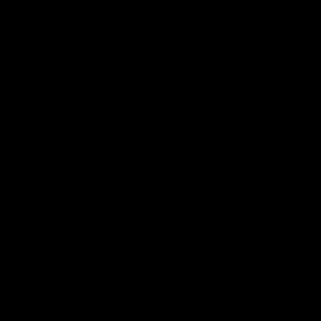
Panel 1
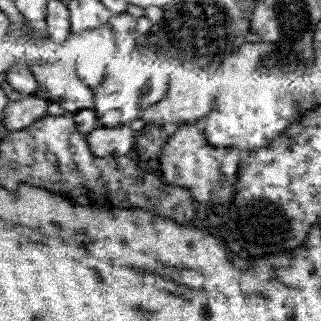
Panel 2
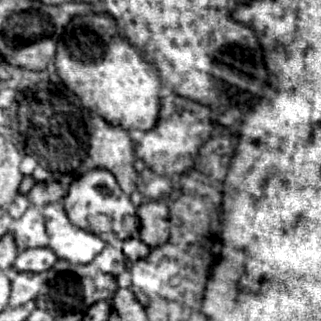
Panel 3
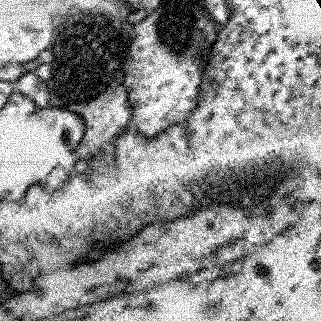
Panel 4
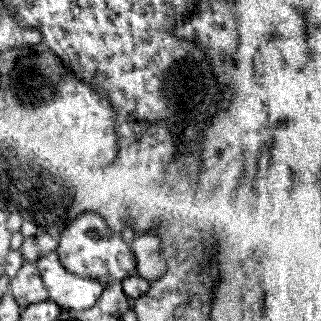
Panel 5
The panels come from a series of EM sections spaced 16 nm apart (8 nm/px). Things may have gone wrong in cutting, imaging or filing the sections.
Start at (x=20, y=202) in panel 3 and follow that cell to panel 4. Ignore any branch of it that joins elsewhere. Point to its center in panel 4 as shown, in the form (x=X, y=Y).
(x=9, y=73)

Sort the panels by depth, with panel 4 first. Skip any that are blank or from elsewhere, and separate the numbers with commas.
4, 2, 5, 3

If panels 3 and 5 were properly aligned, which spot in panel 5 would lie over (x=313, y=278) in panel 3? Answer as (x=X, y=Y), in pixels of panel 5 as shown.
(x=316, y=281)

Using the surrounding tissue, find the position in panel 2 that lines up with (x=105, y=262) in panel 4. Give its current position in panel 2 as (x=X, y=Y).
(x=85, y=211)

